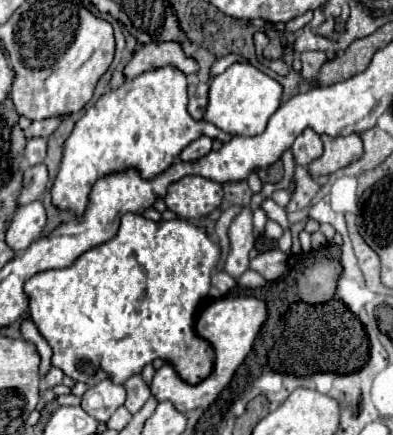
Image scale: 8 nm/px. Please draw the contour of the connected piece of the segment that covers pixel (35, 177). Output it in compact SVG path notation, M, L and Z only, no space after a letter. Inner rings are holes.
M39 164L39 166L31 166L31 168L25 168L25 178L23 178L23 190L21 190L21 196L19 196L19 204L29 204L37 198L41 198L41 194L45 192L47 188L47 166L45 164Z

